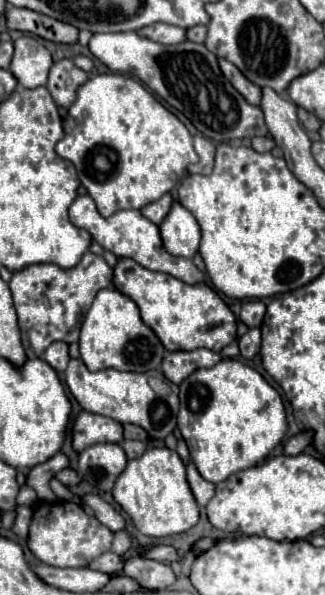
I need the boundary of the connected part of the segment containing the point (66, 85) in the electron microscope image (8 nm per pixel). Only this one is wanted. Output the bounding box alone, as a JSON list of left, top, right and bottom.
[46,60,88,108]

